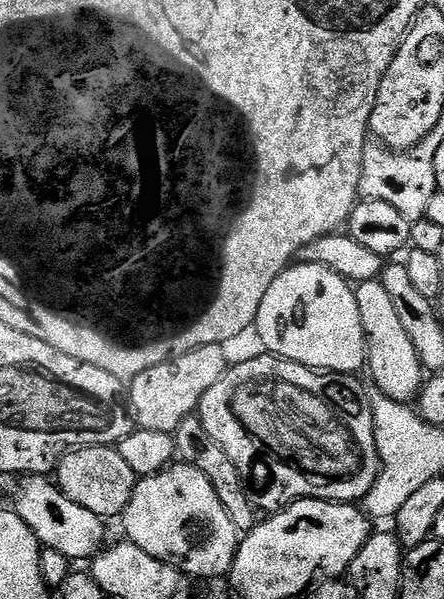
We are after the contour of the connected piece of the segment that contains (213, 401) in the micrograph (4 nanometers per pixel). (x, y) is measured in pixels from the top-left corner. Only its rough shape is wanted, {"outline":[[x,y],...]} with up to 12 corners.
{"outline":[[251,357],[197,415],[256,510],[359,503],[358,376]]}

